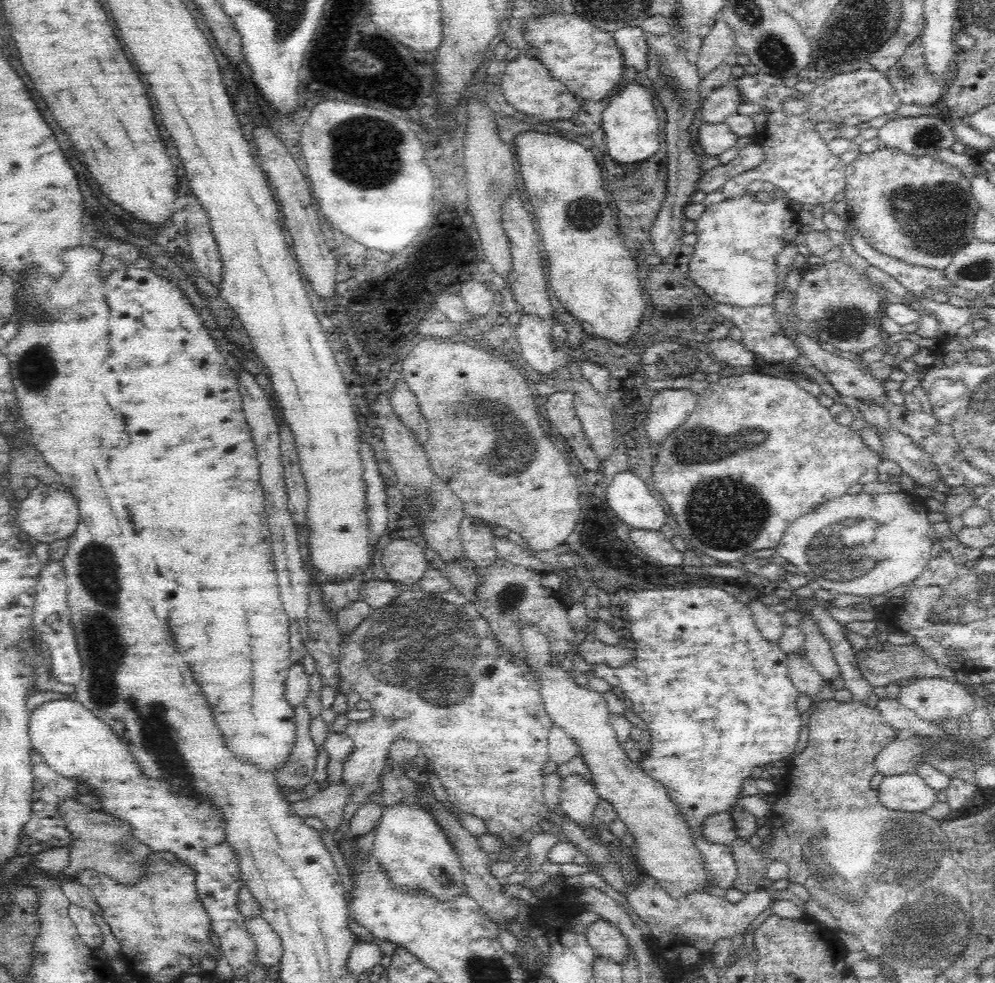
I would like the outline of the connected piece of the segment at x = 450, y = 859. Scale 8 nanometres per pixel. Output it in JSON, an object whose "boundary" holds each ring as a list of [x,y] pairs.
{"boundary":[[[402,801],[383,808],[382,818],[375,827],[373,854],[396,886],[417,888],[443,900],[466,894],[458,854],[432,813],[416,803]]]}

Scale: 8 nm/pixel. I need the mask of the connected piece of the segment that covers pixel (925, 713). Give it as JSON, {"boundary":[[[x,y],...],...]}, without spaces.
{"boundary":[[[924,677],[908,684],[900,692],[900,704],[926,722],[942,725],[943,720],[957,722],[975,711],[973,697],[958,684],[944,678]]]}

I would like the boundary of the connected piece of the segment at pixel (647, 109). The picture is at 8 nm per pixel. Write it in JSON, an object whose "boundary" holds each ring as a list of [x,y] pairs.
{"boundary":[[[633,80],[624,88],[620,87],[604,109],[601,131],[605,135],[610,157],[618,164],[640,163],[658,152],[662,135],[653,99],[654,95],[644,85],[638,80]]]}

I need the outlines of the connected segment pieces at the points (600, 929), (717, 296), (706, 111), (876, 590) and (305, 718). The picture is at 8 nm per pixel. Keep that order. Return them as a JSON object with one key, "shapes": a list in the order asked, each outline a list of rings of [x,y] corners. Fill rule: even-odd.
{"shapes":[[[[599,918],[586,930],[585,937],[595,950],[597,957],[605,956],[617,963],[624,960],[624,954],[628,950],[628,941],[613,923]]],[[[762,180],[753,181],[748,192],[772,192],[776,194],[776,200],[770,204],[756,202],[750,198],[750,194],[740,198],[724,199],[720,204],[706,208],[705,212],[696,220],[696,236],[698,243],[689,264],[689,277],[693,280],[702,295],[705,295],[715,303],[728,304],[738,307],[754,307],[757,305],[771,304],[777,295],[778,272],[776,271],[776,256],[786,246],[794,242],[796,235],[804,224],[800,221],[799,214],[788,203],[788,196],[776,185]]],[[[720,87],[713,90],[701,104],[702,122],[706,124],[720,124],[736,113],[736,109],[742,104],[740,91],[736,87]]],[[[864,491],[829,500],[816,510],[795,520],[784,533],[775,548],[776,556],[786,558],[791,568],[809,578],[811,587],[826,588],[832,594],[856,594],[876,596],[886,594],[892,588],[898,589],[916,580],[932,558],[932,542],[935,539],[932,524],[926,514],[924,499],[912,493],[888,493],[870,495]]],[[[305,704],[295,707],[297,739],[293,748],[294,752],[290,756],[290,762],[281,771],[275,772],[275,779],[280,787],[304,787],[306,784],[310,784],[314,778],[319,750],[309,735],[312,719]]]]}

